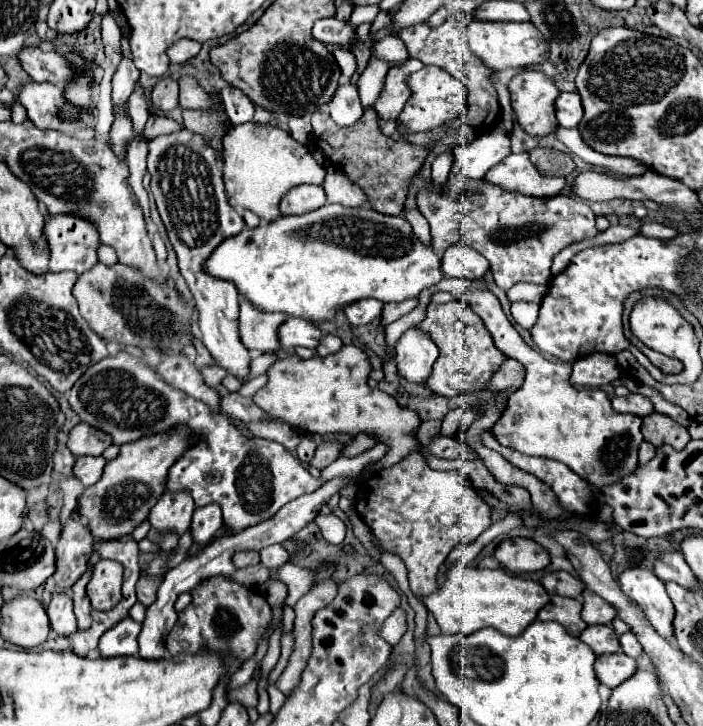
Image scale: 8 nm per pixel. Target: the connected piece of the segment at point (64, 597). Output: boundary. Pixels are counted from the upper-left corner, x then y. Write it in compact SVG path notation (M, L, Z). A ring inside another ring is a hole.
M69 593L53 595L47 609L47 617L49 617L49 627L57 637L67 637L73 631L77 631L77 619L73 615L73 601Z

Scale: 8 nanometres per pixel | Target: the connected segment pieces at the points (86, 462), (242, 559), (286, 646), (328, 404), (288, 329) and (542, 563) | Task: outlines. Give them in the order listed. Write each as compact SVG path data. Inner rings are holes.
M99 455L99 457L77 457L75 465L73 465L73 477L77 481L81 481L85 487L97 483L101 479L101 473L103 473L103 465L105 465L105 459Z
M238 551L233 557L233 563L237 568L249 567L249 565L257 565L260 562L260 555L255 551Z
M287 631L287 633L283 633L283 637L281 637L281 657L279 657L277 665L273 667L273 671L269 673L267 687L269 687L269 685L273 685L273 683L277 681L277 677L283 673L283 669L287 667L289 655L293 653L293 647L295 647L295 637L293 637L293 631Z
M343 345L333 355L313 357L307 361L297 357L297 353L283 349L273 351L273 355L277 359L265 373L267 383L253 397L253 401L267 413L307 433L369 433L379 437L379 441L387 443L391 449L381 461L375 463L377 467L391 467L401 461L403 455L419 449L419 441L413 437L413 431L421 423L419 415L397 405L391 395L367 385L371 365L367 353L359 347Z
M295 317L285 319L281 323L281 327L277 329L277 335L279 335L279 345L283 349L289 349L289 347L311 347L311 349L315 349L319 345L319 339L323 337L321 329L317 329L309 321L295 319Z
M515 537L505 539L495 549L497 561L513 573L533 573L549 565L549 553L533 539Z

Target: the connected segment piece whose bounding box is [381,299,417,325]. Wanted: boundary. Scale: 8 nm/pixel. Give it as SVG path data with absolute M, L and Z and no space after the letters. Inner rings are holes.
M407 299L405 303L387 303L383 307L383 317L381 317L381 323L387 325L399 317L403 317L405 313L409 313L413 307L417 305L417 299Z

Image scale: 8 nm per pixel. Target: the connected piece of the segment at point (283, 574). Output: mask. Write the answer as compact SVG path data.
M285 563L279 569L279 579L289 587L289 595L287 595L285 605L293 607L299 601L299 597L311 589L313 577L315 577L315 573L311 569L301 569L301 567L295 567L291 563Z

